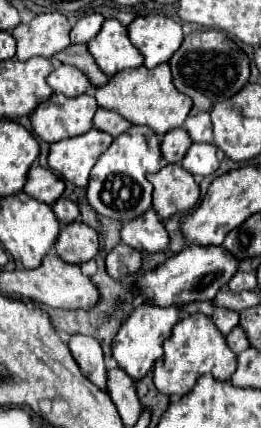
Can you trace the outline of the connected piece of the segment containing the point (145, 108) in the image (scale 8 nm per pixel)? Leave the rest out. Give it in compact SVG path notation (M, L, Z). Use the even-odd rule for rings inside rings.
M167 63L153 67L153 69L137 67L137 69L119 71L117 75L113 75L109 79L109 83L105 87L95 89L95 99L97 99L99 107L117 111L133 125L147 125L157 135L165 135L171 129L183 127L183 123L191 111L191 97L177 91Z

